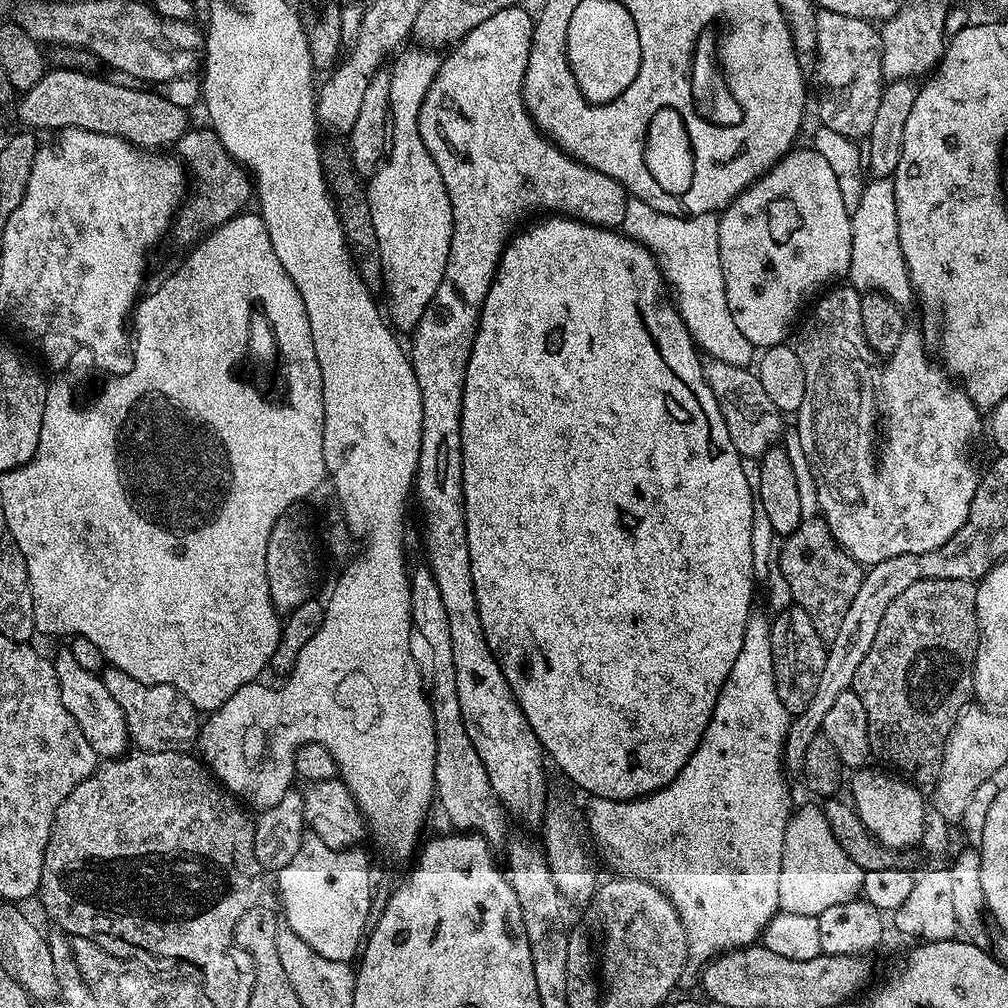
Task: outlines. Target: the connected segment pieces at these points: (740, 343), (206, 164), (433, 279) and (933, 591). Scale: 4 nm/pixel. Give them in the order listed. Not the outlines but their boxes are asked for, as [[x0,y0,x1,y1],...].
[[622,198,750,364],[170,127,254,246],[366,47,452,334],[851,578,979,786]]

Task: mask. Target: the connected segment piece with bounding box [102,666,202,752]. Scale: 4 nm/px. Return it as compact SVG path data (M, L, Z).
M111 666L103 669L102 679L114 702L122 706L128 737L139 751L171 752L197 739L201 717L196 707L181 692L174 690L174 686L138 682L130 678L130 674Z

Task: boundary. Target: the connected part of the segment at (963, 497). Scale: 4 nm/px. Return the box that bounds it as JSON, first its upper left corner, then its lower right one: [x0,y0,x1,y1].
[794,287,986,566]

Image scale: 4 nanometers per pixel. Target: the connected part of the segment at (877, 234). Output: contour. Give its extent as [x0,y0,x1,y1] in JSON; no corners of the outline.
[847,178,914,306]

